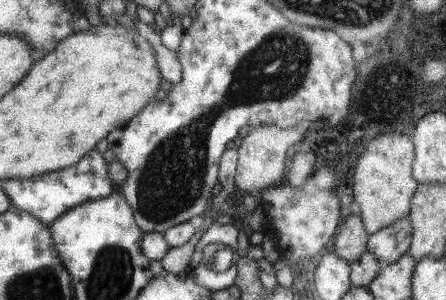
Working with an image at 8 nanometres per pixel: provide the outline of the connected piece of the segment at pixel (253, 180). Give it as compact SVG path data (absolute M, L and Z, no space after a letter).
M274 125L250 129L247 135L242 138L242 142L237 149L238 163L236 174L233 177L236 196L250 190L281 185L281 181L285 176L286 149L292 147L292 145L300 144L304 138L305 130L301 127L279 129Z

